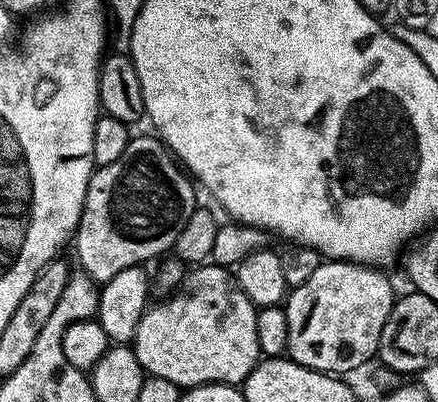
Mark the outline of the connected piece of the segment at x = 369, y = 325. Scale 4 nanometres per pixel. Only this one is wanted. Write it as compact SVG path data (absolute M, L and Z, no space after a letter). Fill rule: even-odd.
M326 259L297 289L288 293L283 307L287 314L288 359L299 366L307 366L316 372L345 374L361 368L369 359L377 356L379 338L383 326L393 309L395 291L384 271L370 268L368 264L352 264L350 260Z

